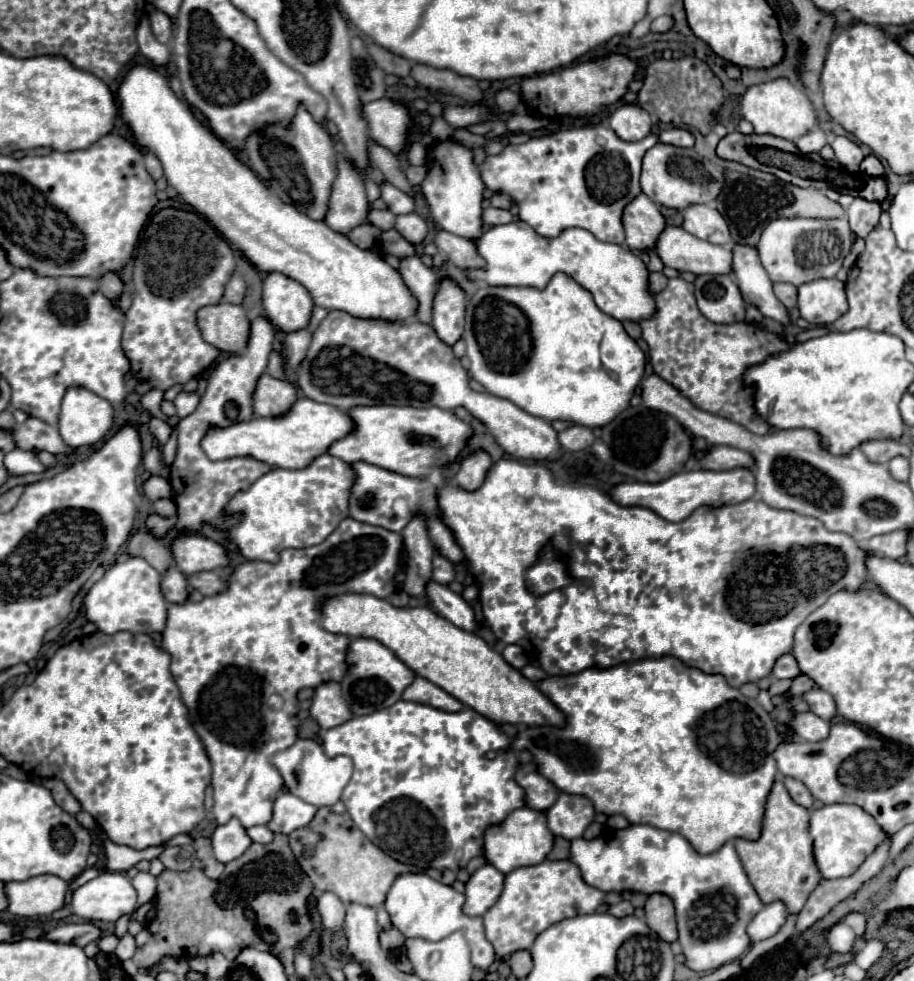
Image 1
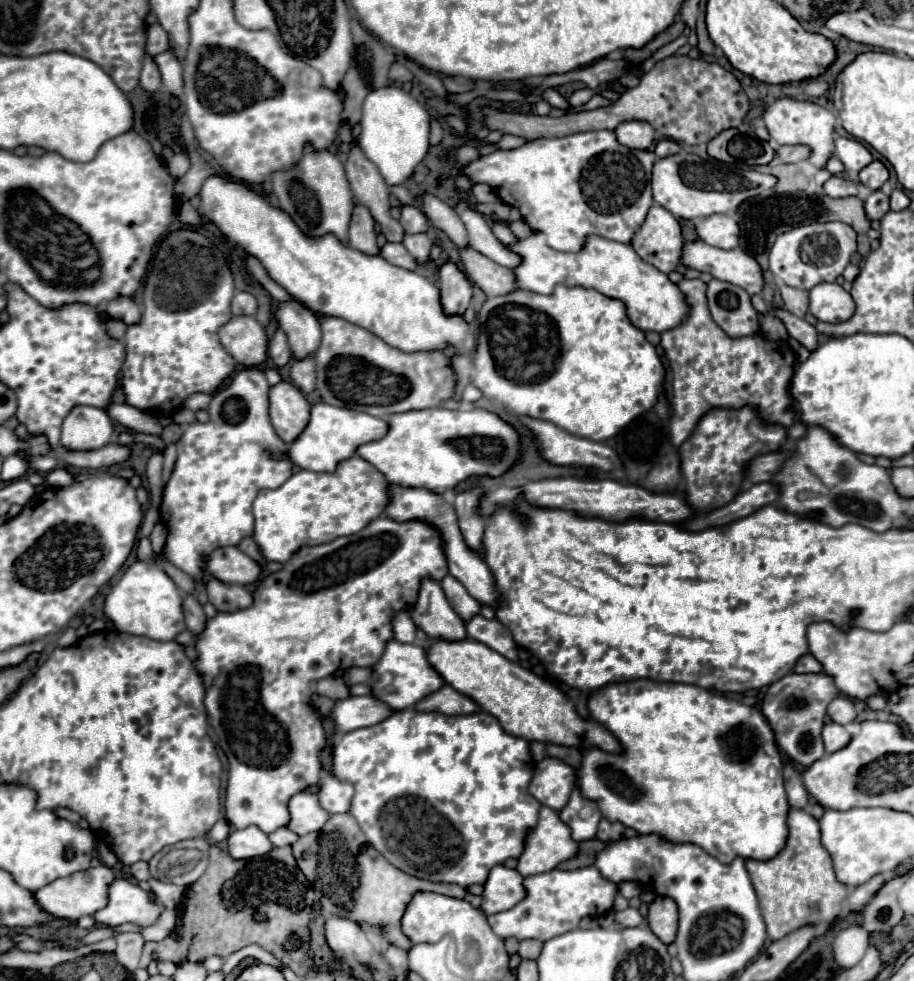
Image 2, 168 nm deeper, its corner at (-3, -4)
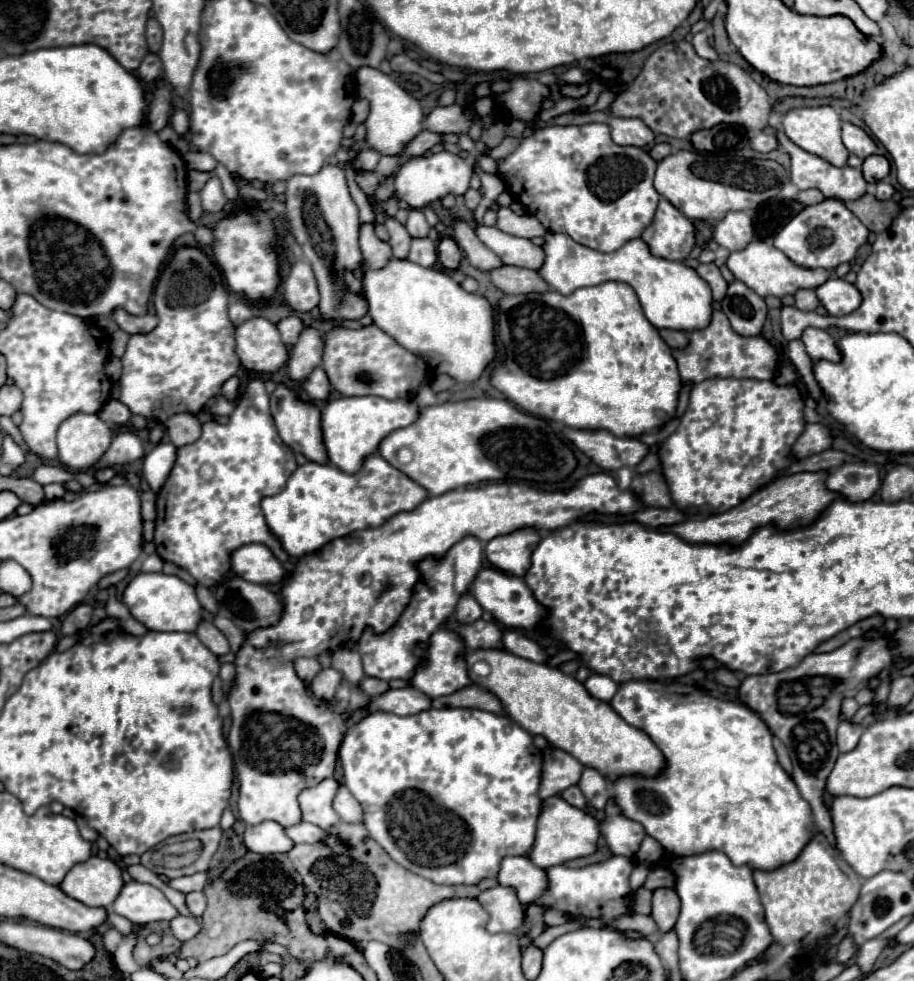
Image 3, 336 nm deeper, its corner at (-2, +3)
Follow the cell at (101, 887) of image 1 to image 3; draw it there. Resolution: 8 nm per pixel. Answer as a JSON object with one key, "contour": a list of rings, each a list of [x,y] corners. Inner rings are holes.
{"contour":[[[139,881],[123,885],[119,897],[113,901],[113,911],[133,923],[171,921],[177,915],[175,907],[157,887]]]}

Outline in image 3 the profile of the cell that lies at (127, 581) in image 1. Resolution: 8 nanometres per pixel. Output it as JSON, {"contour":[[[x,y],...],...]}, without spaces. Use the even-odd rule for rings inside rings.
{"contour":[[[139,571],[123,591],[123,603],[131,615],[151,631],[187,631],[193,633],[201,617],[201,603],[195,597],[193,585],[175,575]]]}

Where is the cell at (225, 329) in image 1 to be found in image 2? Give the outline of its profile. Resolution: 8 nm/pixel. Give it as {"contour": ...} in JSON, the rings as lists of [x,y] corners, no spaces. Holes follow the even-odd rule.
{"contour":[[[234,316],[220,328],[220,342],[224,350],[244,368],[258,368],[268,358],[266,330],[254,316]]]}

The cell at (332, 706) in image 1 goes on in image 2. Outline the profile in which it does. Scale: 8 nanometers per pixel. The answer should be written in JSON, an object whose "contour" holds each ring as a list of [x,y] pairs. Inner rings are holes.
{"contour":[[[350,696],[346,700],[338,700],[332,710],[338,732],[352,732],[380,724],[392,714],[392,708],[384,708],[384,704],[380,704],[380,700],[372,700],[372,696]]]}

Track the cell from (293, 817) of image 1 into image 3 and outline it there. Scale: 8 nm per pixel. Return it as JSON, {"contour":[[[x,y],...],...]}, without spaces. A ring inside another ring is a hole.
{"contour":[[[323,779],[321,783],[303,789],[299,793],[299,807],[303,813],[303,821],[319,825],[323,829],[339,823],[339,815],[331,807],[337,787],[339,783],[335,779]]]}

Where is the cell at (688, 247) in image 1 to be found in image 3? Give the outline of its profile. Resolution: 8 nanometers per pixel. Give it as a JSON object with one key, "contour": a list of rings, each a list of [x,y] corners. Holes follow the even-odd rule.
{"contour":[[[751,241],[745,249],[729,253],[725,265],[735,275],[735,279],[743,281],[749,289],[753,289],[761,297],[793,295],[797,289],[803,289],[803,287],[815,289],[829,277],[829,273],[823,273],[823,269],[815,269],[815,273],[811,273],[809,269],[799,269],[797,265],[791,265],[791,261],[787,261],[787,257],[779,253],[779,249],[767,245],[765,241]]]}

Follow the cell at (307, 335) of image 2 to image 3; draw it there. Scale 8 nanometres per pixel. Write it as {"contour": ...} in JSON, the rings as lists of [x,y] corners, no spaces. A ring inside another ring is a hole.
{"contour":[[[305,325],[299,335],[299,341],[291,347],[287,363],[291,379],[301,381],[303,377],[307,377],[307,373],[311,373],[315,365],[321,365],[321,355],[323,355],[323,335],[319,333],[319,329]]]}

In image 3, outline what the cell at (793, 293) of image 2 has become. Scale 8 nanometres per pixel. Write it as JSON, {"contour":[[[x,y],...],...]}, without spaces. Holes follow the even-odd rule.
{"contour":[[[799,289],[795,293],[795,307],[801,311],[815,311],[815,307],[819,305],[817,295],[813,289]]]}

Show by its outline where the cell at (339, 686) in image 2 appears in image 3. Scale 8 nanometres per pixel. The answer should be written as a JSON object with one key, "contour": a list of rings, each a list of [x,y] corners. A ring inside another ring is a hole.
{"contour":[[[365,677],[361,683],[359,683],[359,689],[369,695],[369,697],[375,697],[379,693],[385,693],[389,689],[387,681],[381,681],[381,679],[375,679],[375,677]]]}

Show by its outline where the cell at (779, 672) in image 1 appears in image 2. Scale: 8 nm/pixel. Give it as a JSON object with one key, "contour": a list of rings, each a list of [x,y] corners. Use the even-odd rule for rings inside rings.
{"contour":[[[806,654],[806,656],[802,656],[802,658],[796,662],[794,672],[798,672],[798,674],[806,674],[806,672],[822,672],[822,664],[820,664],[812,654]]]}

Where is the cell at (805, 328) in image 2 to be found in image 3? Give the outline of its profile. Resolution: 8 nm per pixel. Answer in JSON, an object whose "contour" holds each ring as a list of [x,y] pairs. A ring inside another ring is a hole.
{"contour":[[[807,327],[801,335],[801,341],[807,347],[809,357],[815,359],[827,359],[827,361],[839,361],[839,351],[835,349],[835,339],[823,331],[823,329],[815,329],[815,327]]]}

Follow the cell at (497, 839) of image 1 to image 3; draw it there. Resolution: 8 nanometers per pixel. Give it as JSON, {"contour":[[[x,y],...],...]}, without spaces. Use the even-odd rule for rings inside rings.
{"contour":[[[549,797],[543,801],[543,809],[537,823],[535,845],[527,857],[537,867],[547,869],[551,865],[559,865],[569,859],[591,855],[595,851],[597,837],[599,837],[599,825],[593,815],[579,813],[579,809],[575,809],[573,805],[567,805],[567,801],[563,801],[561,797]]]}

